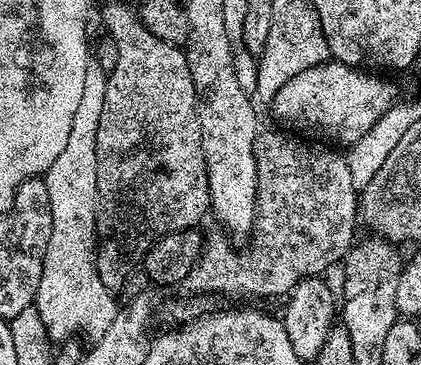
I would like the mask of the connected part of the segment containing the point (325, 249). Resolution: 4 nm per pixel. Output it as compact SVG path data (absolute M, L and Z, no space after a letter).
M261 131L255 138L256 223L252 225L247 241L248 249L235 252L231 244L233 241L223 231L214 233L212 237L209 235L200 252L199 264L178 285L179 291L185 292L185 297L208 298L211 292L217 292L220 296L284 298L305 276L324 274L331 264L339 265L351 250L358 236L358 190L354 186L354 178L350 178L347 159L341 153L339 156L331 147L279 131Z

